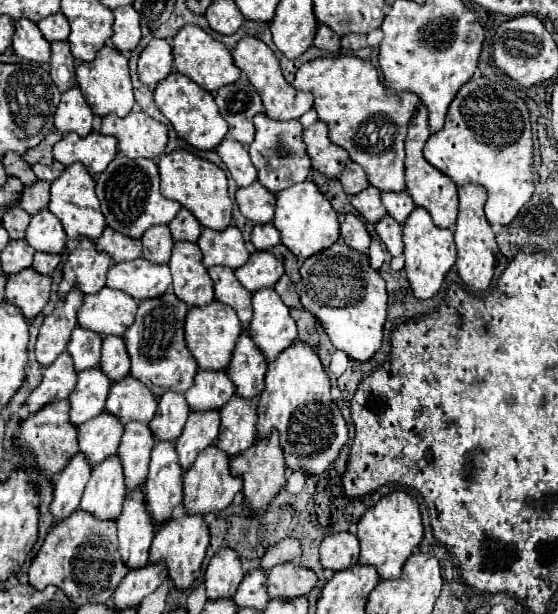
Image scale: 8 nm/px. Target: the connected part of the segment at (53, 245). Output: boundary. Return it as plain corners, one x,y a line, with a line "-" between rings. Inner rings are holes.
40,210
40,214
34,214
30,220
30,226
26,230
26,240
34,250
40,252
62,252
66,246
66,234
60,226
60,220
48,210

